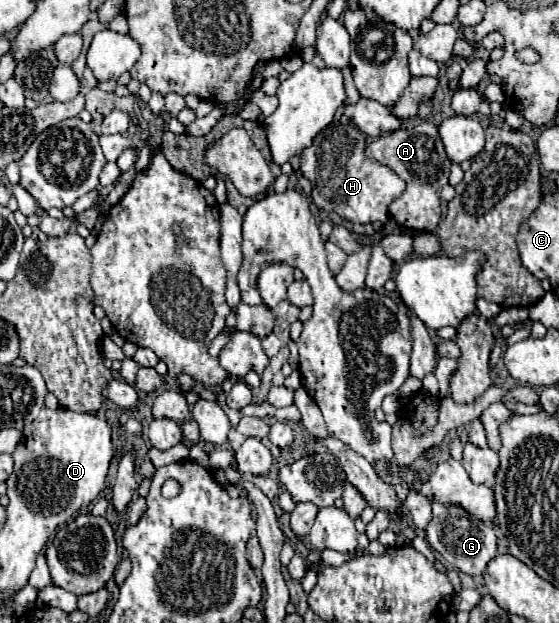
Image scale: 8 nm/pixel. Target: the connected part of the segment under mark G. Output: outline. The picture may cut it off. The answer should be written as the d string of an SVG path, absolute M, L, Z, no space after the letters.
M432 501L432 521L426 527L428 543L438 551L452 567L460 569L466 575L482 575L484 567L496 557L496 535L492 527L486 527L480 519L468 515L460 507L446 507Z

